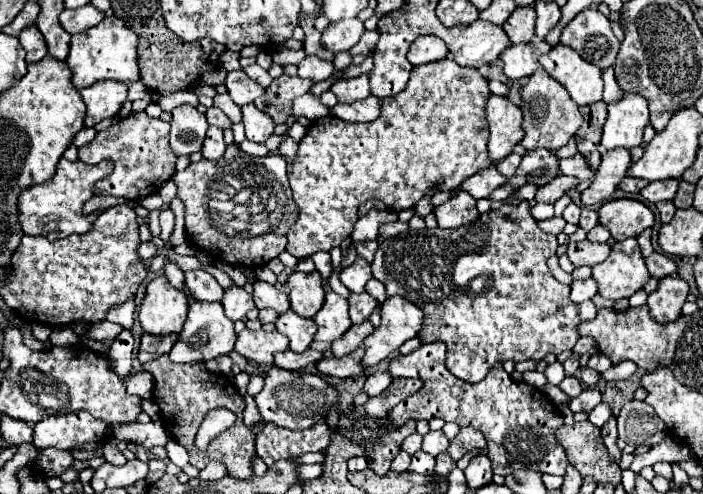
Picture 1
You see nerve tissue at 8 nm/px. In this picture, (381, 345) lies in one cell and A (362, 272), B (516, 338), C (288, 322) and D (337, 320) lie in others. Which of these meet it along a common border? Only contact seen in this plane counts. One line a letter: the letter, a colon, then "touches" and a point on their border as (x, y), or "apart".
A: apart
B: touches (413, 304)
C: apart
D: apart

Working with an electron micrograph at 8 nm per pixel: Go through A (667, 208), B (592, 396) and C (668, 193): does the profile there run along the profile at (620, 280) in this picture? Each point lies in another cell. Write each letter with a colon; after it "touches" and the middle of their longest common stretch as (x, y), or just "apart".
A: apart
B: apart
C: apart

